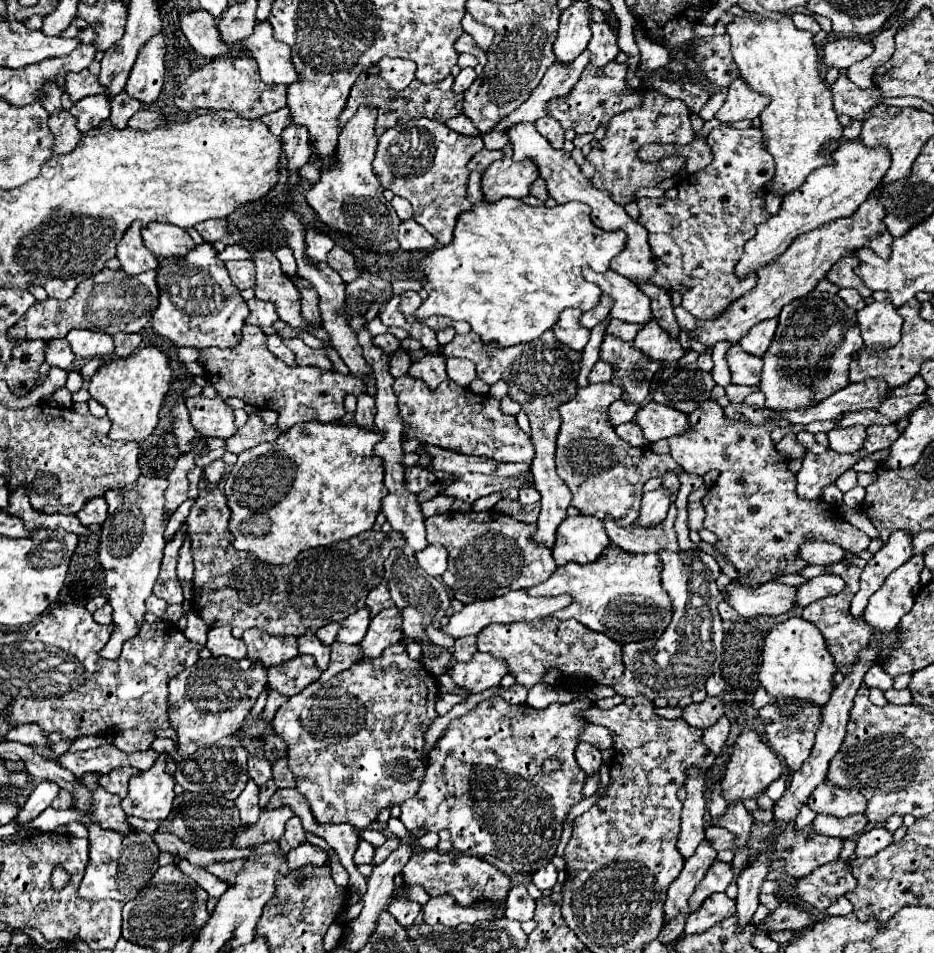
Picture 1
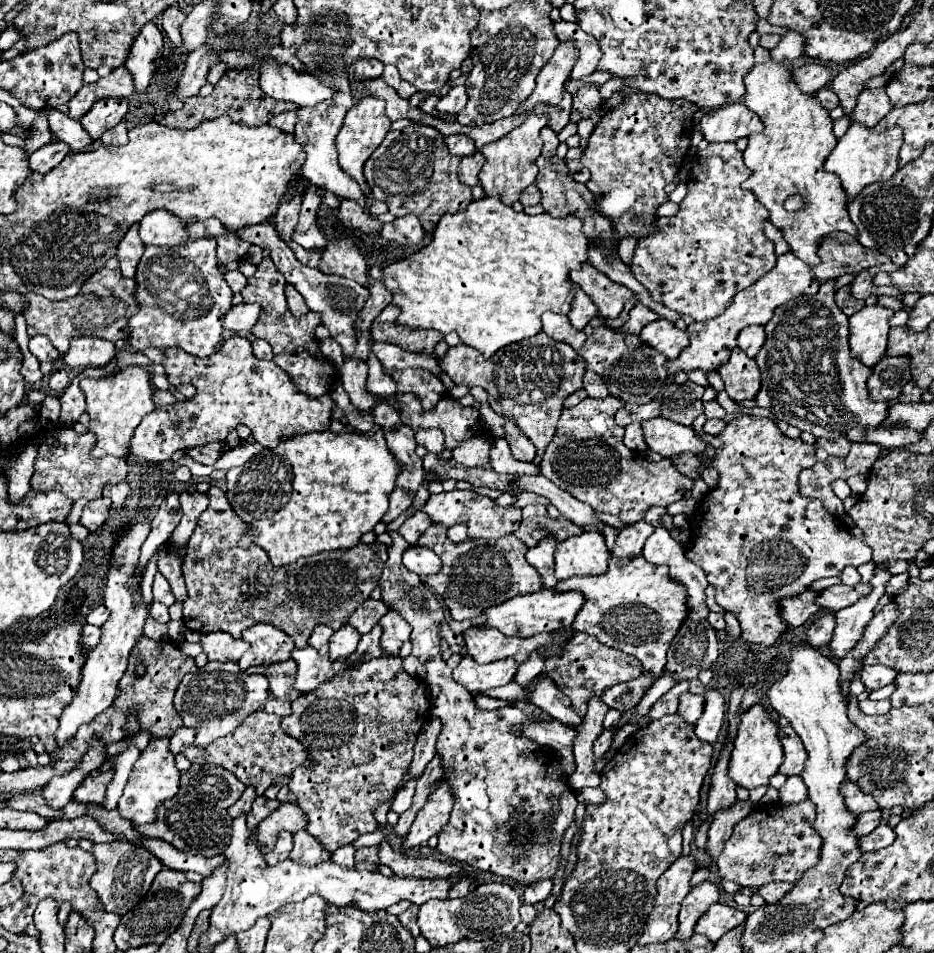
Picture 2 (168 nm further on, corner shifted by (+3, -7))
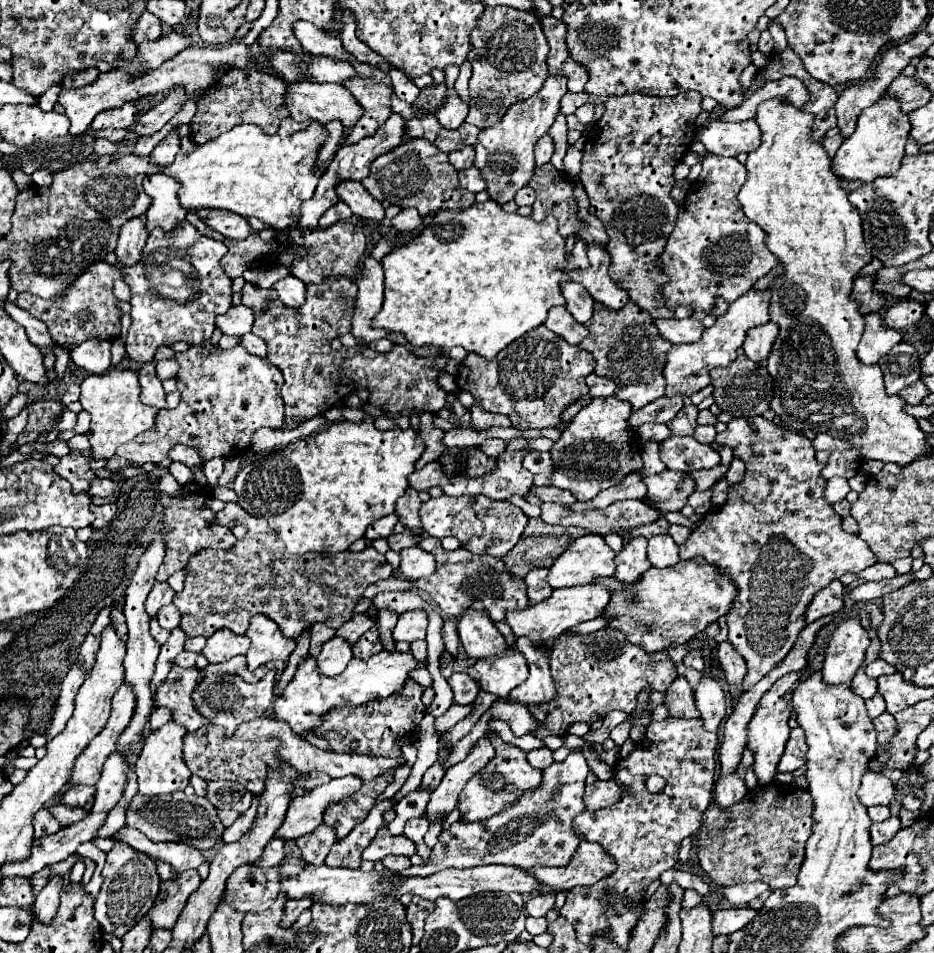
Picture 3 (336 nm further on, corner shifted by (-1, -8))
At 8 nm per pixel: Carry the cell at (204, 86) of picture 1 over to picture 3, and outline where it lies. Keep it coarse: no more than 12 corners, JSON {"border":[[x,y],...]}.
{"border":[[267,71],[225,73],[197,101],[193,143],[239,123],[269,135],[289,117]]}

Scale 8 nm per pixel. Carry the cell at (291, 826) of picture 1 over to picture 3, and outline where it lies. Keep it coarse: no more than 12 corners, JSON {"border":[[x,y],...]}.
{"border":[[271,839],[263,855],[259,867],[273,867],[285,859],[285,841]]}

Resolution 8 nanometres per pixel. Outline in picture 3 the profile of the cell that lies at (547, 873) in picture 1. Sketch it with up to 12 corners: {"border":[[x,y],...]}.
{"border":[[537,893],[525,909],[531,917],[543,917],[555,905],[555,893]]}

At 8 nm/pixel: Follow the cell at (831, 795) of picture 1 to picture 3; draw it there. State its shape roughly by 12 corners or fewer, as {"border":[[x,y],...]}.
{"border":[[865,773],[857,797],[865,807],[889,805],[895,783]]}

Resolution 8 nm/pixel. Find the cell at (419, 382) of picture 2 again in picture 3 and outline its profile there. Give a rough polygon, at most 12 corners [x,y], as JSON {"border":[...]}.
{"border":[[247,281],[253,333],[281,369],[287,429],[367,387],[385,411],[437,413],[447,355],[331,349],[357,283],[287,309]]}

